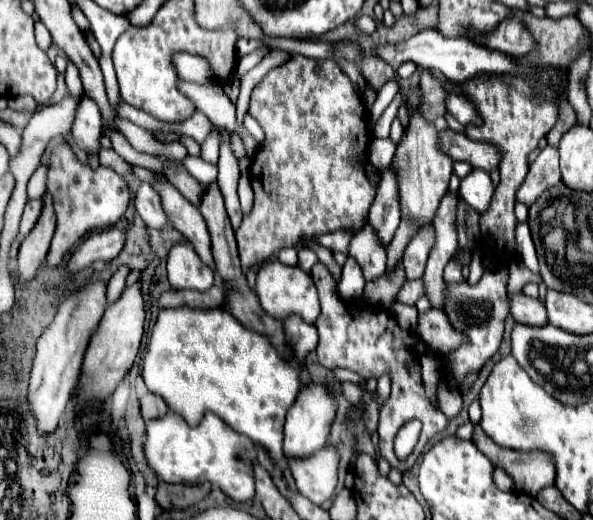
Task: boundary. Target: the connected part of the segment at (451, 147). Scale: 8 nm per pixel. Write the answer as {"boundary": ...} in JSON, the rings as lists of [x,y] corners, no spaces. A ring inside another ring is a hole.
{"boundary":[[[451,129],[439,133],[439,137],[443,151],[449,153],[453,161],[467,161],[473,167],[483,169],[487,173],[499,169],[503,153],[499,151],[497,145],[485,141],[471,141],[465,133],[457,133]]]}

